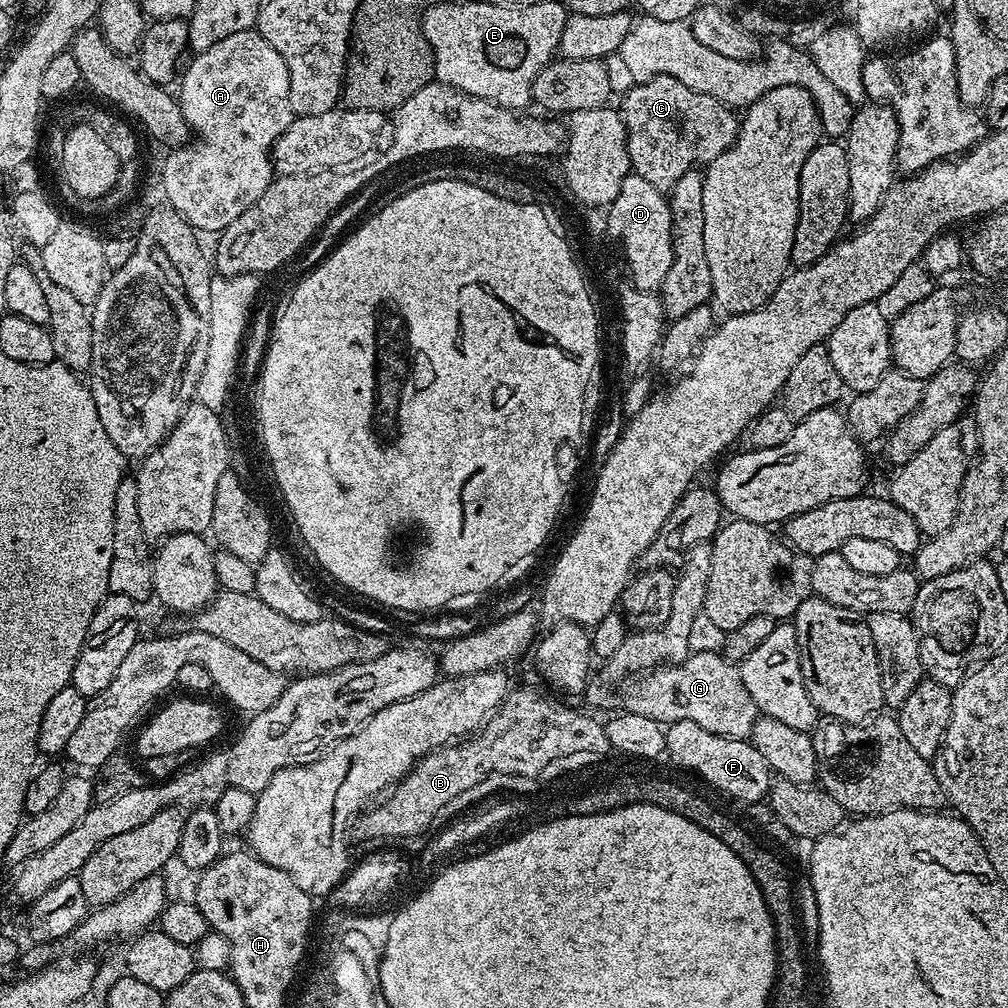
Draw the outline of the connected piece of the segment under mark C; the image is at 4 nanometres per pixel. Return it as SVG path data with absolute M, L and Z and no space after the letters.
M655 76L649 80L641 80L631 85L633 88L618 104L620 117L624 119L626 146L628 157L632 163L631 171L637 176L646 178L650 186L661 190L671 190L682 174L693 171L697 166L707 166L711 160L718 158L736 141L738 116L727 104L716 100L710 94L702 94L698 90L690 90L690 86L682 86L678 78Z

